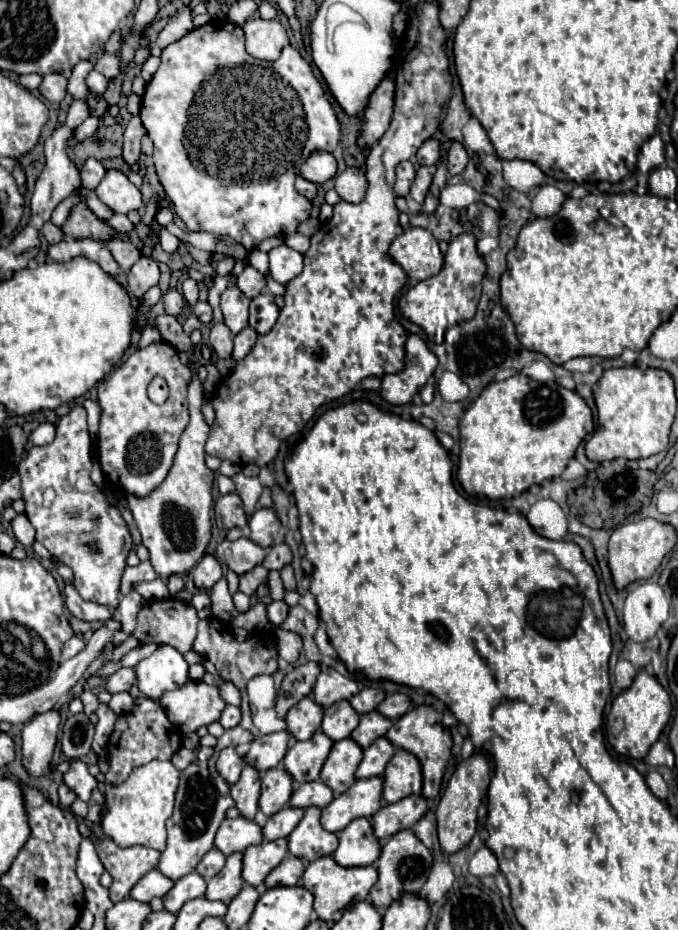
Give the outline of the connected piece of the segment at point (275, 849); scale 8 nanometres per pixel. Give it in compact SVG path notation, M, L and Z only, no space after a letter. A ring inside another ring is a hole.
M262 840L256 846L248 846L244 850L242 858L242 878L250 886L260 886L264 878L274 870L284 856L288 854L288 842L286 840Z

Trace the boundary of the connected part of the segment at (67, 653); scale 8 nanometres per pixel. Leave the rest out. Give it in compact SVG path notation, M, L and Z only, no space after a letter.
M70 638L66 644L64 644L64 648L62 648L62 658L72 658L72 656L76 656L82 648L84 648L86 644L80 640L80 638Z

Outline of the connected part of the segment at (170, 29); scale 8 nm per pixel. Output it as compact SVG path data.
M188 6L180 8L168 22L168 26L160 32L156 44L164 50L168 44L180 40L182 36L186 36L190 30L194 30L194 24L192 24L192 14L188 10Z

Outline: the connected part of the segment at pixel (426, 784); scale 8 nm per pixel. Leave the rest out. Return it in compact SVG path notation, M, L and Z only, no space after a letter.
M418 706L408 714L400 716L400 720L396 720L396 732L394 732L394 724L386 732L386 738L396 748L404 748L406 752L412 752L422 764L422 796L426 800L432 800L438 796L446 762L450 758L450 748L452 748L452 738L450 734L446 734L446 728L442 726L440 720L442 720L442 714L436 712L432 706Z

